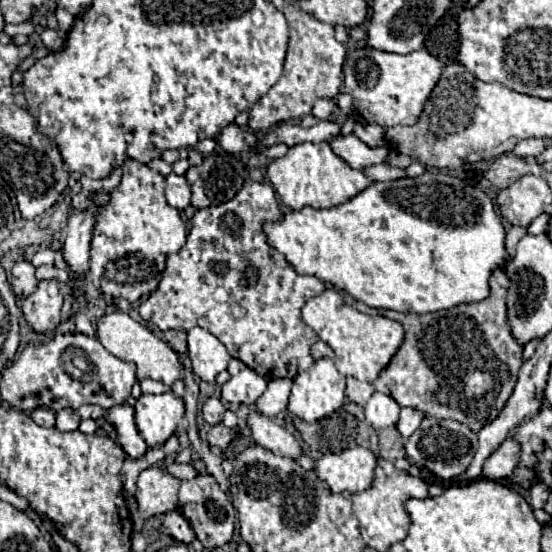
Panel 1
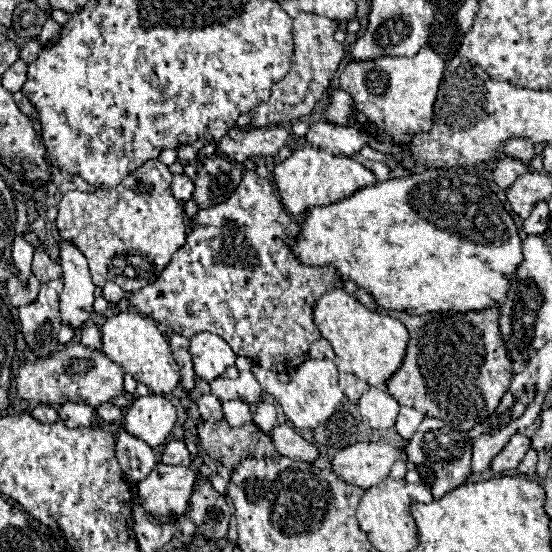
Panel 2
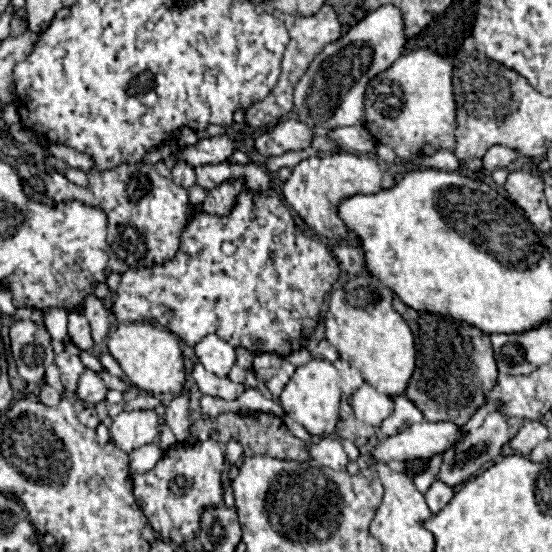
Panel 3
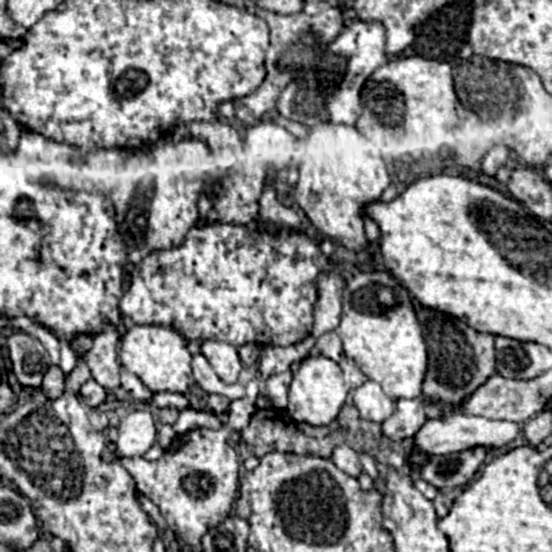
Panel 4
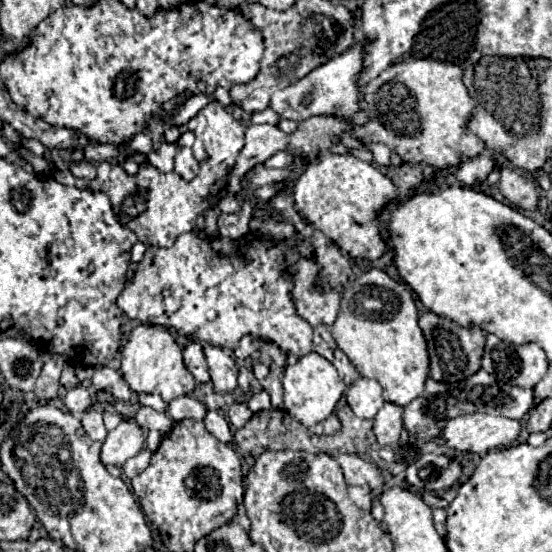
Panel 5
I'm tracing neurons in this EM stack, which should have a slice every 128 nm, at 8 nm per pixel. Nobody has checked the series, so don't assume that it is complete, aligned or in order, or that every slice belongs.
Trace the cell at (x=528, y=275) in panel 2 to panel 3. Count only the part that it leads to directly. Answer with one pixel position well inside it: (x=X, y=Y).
(x=516, y=354)

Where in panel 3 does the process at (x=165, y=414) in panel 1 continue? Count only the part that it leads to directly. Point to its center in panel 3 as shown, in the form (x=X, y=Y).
(x=132, y=429)

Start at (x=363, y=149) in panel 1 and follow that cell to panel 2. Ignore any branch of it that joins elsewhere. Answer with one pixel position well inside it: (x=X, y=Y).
(x=349, y=141)

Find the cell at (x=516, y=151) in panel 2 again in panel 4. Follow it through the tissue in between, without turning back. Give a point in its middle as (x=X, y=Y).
(x=492, y=162)

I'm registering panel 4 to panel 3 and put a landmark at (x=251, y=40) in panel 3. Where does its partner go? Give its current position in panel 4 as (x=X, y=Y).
(x=246, y=40)

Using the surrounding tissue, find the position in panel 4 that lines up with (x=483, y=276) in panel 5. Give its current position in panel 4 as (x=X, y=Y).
(x=488, y=276)

